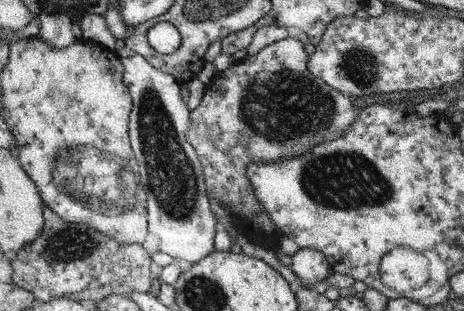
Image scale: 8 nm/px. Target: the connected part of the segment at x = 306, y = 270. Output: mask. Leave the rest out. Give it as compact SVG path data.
M300 248L292 257L290 269L304 285L316 285L318 281L324 281L332 273L323 252Z

